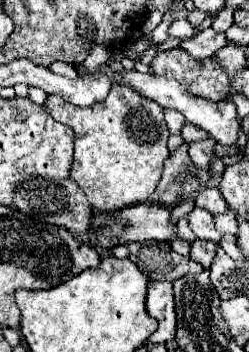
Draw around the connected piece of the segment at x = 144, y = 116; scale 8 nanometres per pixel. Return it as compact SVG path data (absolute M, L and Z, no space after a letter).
M113 85L107 99L93 107L75 107L59 95L49 95L43 109L75 131L71 179L85 191L93 209L117 211L151 197L161 179L163 161L169 157L169 129L157 103L125 85Z

